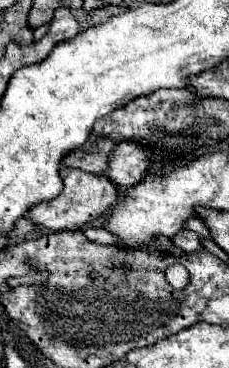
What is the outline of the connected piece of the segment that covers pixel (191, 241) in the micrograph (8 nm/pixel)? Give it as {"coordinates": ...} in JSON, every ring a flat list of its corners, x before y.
{"coordinates":[[181,230,181,234,177,234,177,238,171,238,173,244,177,248,181,248,183,252,197,252,197,250,205,250,201,244,199,234,195,234,193,230]]}

